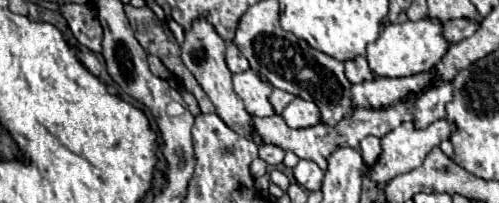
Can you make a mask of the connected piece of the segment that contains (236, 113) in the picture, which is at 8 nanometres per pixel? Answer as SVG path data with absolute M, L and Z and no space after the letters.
M196 18L192 22L192 26L184 32L184 44L182 44L182 62L186 64L186 68L194 74L194 78L200 82L200 86L204 88L204 92L208 94L208 98L212 100L212 104L216 106L216 114L230 126L234 128L238 134L252 138L254 142L262 144L256 136L250 134L252 130L252 120L250 114L242 108L242 100L238 100L236 92L232 90L232 72L228 70L226 62L224 62L224 50L226 50L226 42L218 36L218 32L214 32L214 26L210 22L206 22L204 18Z

